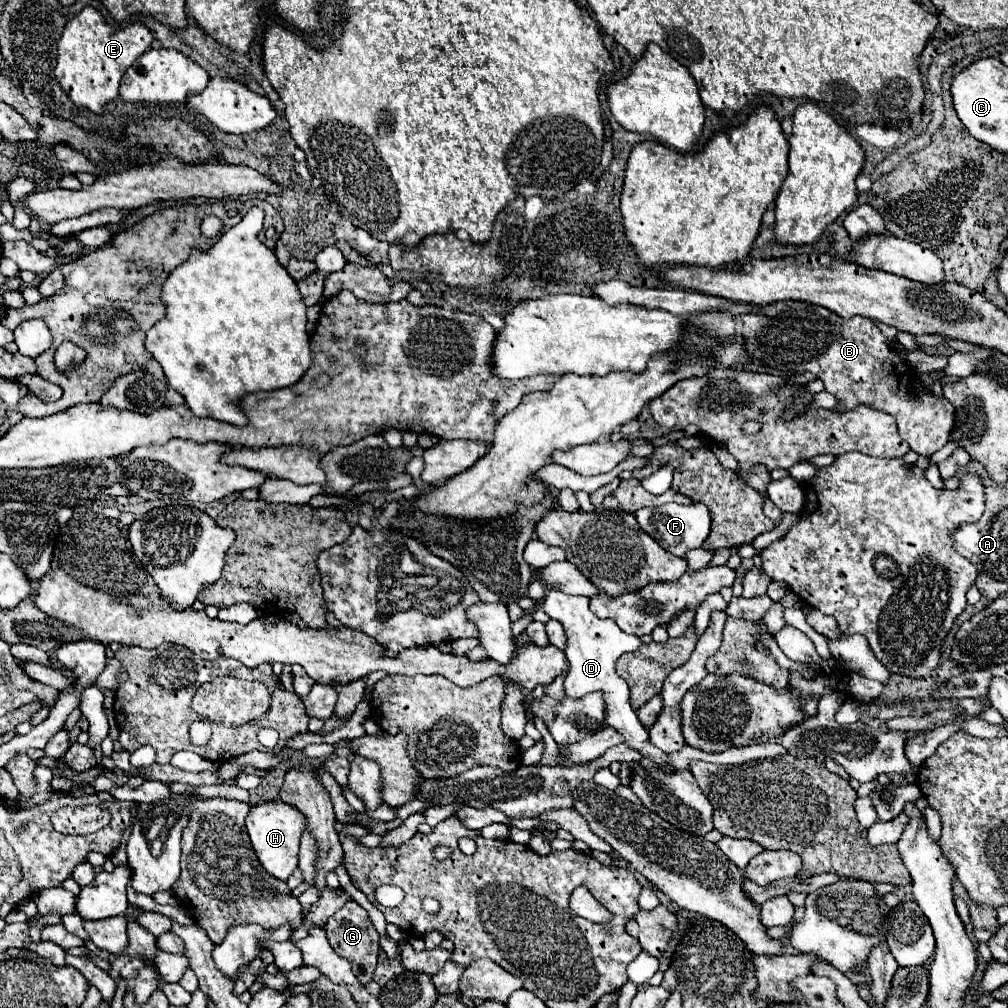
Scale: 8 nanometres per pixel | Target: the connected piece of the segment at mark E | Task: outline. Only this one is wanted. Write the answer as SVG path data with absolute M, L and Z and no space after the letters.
M86 6L66 24L62 32L54 74L76 106L84 106L100 114L104 104L118 96L118 86L124 72L134 64L140 54L148 50L152 40L154 36L144 24L134 22L124 28L114 28L96 8Z

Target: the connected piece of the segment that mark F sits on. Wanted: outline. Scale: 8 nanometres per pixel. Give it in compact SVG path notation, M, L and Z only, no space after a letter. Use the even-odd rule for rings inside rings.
M662 504L656 508L640 508L636 512L636 518L638 524L646 530L646 534L650 534L664 550L674 556L684 556L688 550L700 548L710 534L710 512L704 504Z

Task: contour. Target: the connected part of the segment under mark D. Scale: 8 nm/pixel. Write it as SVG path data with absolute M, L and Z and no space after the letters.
M548 590L542 608L550 618L558 620L566 632L564 654L570 662L570 670L564 680L566 696L582 698L588 692L602 692L602 698L606 704L604 726L610 726L616 732L620 732L624 736L624 744L628 748L638 750L642 754L642 758L650 758L652 762L656 762L662 772L668 772L668 774L674 772L674 768L668 762L668 756L650 744L648 730L640 724L636 712L632 710L632 706L628 702L628 684L616 674L616 668L614 668L616 658L620 658L620 654L624 654L628 650L636 650L642 644L640 638L622 632L612 620L596 618L596 614L592 614L592 610L588 608L588 598L584 598L584 596L568 596L568 594L560 594L558 590Z

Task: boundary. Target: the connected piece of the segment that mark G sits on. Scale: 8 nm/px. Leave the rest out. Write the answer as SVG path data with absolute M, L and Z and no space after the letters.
M348 900L338 912L334 912L330 916L330 920L324 926L324 930L326 930L328 942L334 948L334 952L340 954L342 958L350 960L356 978L360 980L360 984L366 986L372 980L372 976L374 976L376 962L378 962L378 952L380 952L380 944L378 944L380 936L378 936L376 928L372 926L366 910L360 904L356 904L354 900Z

